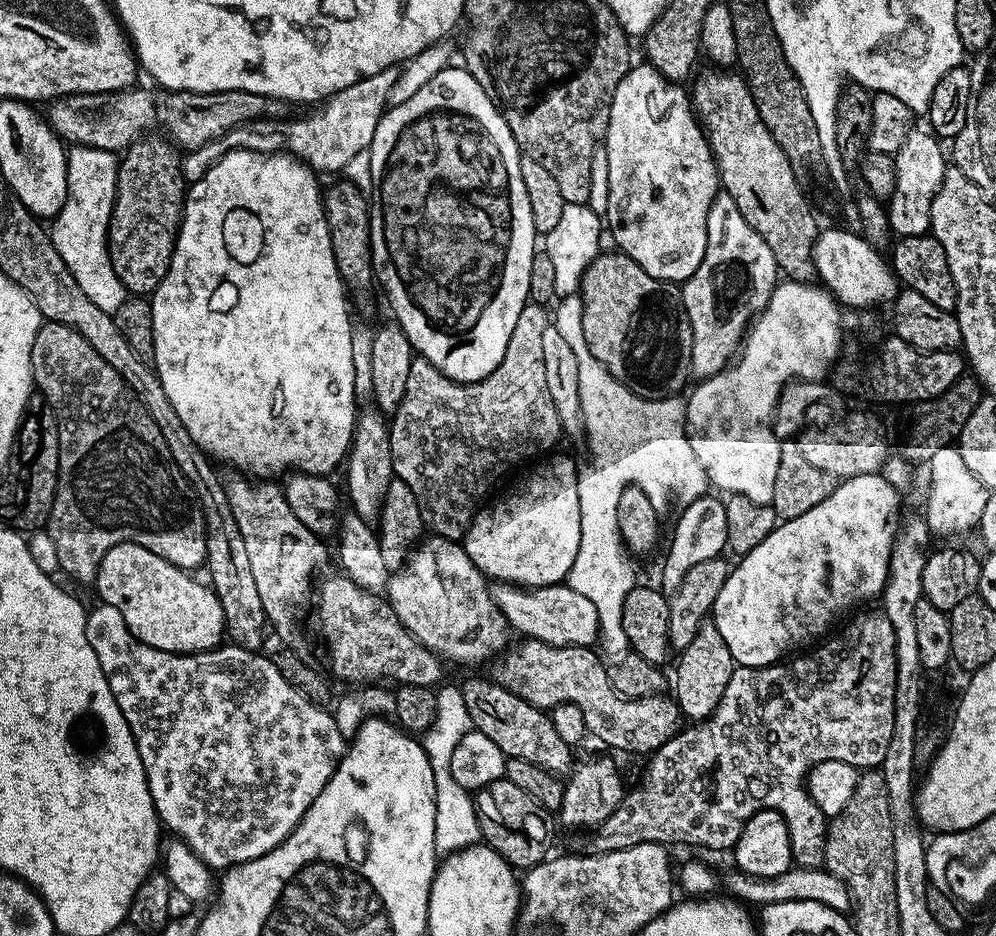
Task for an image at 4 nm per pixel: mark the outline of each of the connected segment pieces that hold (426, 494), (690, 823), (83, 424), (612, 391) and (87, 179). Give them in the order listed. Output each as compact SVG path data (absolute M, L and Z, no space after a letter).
M525 304L522 314L518 314L514 334L510 334L510 346L506 346L502 362L498 362L490 375L473 384L456 383L423 358L413 358L410 362L402 406L390 416L390 451L395 479L406 482L414 490L420 516L435 535L463 541L472 517L481 507L480 499L491 490L492 483L507 470L508 464L528 460L539 452L551 453L551 448L562 440L558 410L546 386L546 358L542 358L542 334L549 326L550 312L545 305Z
M861 611L857 620L849 619L843 625L844 633L833 640L825 639L824 648L813 647L809 656L797 655L797 660L789 659L787 662L767 664L765 668L741 668L733 667L732 677L726 686L726 694L722 694L722 702L712 711L712 715L706 720L701 720L695 726L685 727L677 731L676 735L651 753L648 769L640 780L636 789L629 791L624 800L604 822L598 825L591 834L584 834L580 844L589 856L601 856L610 854L614 850L626 850L630 846L639 844L693 844L696 848L709 848L712 852L720 852L723 848L735 849L736 839L742 834L742 826L764 808L774 808L782 814L786 826L790 830L790 846L792 847L792 859L798 868L819 868L824 862L824 840L828 837L828 820L818 810L818 806L810 798L806 783L809 771L817 764L827 760L841 760L858 770L876 770L886 758L886 750L890 746L890 734L894 734L894 694L896 693L896 647L894 646L894 626L890 626L890 618L883 611Z
M44 322L41 323L32 347L32 383L42 393L45 402L54 410L58 422L58 442L60 443L58 466L60 469L56 483L56 497L48 515L46 531L50 534L50 539L54 542L58 553L60 572L63 575L68 575L72 580L77 580L80 584L95 585L98 566L102 562L106 550L119 544L146 546L146 550L150 550L150 554L158 554L158 558L166 558L166 562L185 570L196 570L199 564L201 567L206 560L205 544L208 533L204 530L204 515L200 505L196 503L196 496L193 494L191 486L186 482L182 470L178 470L174 458L170 458L170 450L166 450L166 442L162 438L158 426L154 426L154 418L150 418L150 414L144 409L142 402L134 394L134 390L130 390L130 386L126 386L122 374L118 374L118 370L114 370L114 366L110 366L110 362L104 361L94 351L94 346L90 346L90 342L86 342L86 338L82 338L82 334L78 334L65 324Z
M579 294L559 297L555 308L554 327L558 334L562 334L570 350L574 350L574 358L578 358L583 435L588 436L588 452L592 455L592 461L585 468L583 465L579 473L578 558L574 558L574 566L570 566L566 583L578 590L582 598L590 598L590 602L594 602L599 647L604 647L609 657L619 658L629 651L628 639L622 630L622 606L626 602L626 594L630 594L634 587L633 561L626 555L618 530L618 498L622 498L622 490L640 488L656 508L664 510L671 496L677 496L679 503L686 505L705 495L710 485L706 470L702 470L702 462L698 462L698 454L694 454L694 446L690 446L688 441L684 422L685 397L677 394L661 400L647 400L634 394L629 385L614 378L614 374L610 374L610 370L606 370L606 366L590 354L590 346L586 346L586 338L582 334L584 303Z
M85 144L69 147L66 155L67 197L63 208L53 217L50 235L55 249L66 262L79 288L102 310L112 314L128 297L124 284L114 274L107 246L109 218L112 216L112 203L116 197L118 156L115 152L91 148Z

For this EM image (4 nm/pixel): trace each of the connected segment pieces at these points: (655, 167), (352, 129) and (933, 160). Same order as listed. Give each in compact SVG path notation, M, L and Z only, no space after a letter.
M647 62L633 65L615 87L602 146L606 150L608 190L604 218L608 230L624 255L661 282L683 282L698 270L706 254L710 206L722 188L705 129L693 109L689 93L680 88L683 87L679 83L668 80Z
M393 66L373 76L364 76L354 86L332 93L313 112L305 116L289 118L265 118L250 124L239 124L234 130L206 142L201 148L193 148L183 157L185 181L202 178L210 165L221 160L227 152L250 150L251 152L282 152L296 157L313 172L343 173L347 164L360 150L368 149L374 138L374 130L384 115L388 104L390 86L398 82L400 68Z
M912 130L894 155L896 193L886 201L886 211L889 229L897 237L922 236L931 229L934 194L938 194L946 171L946 152L940 149L941 141L931 131L923 131Z

